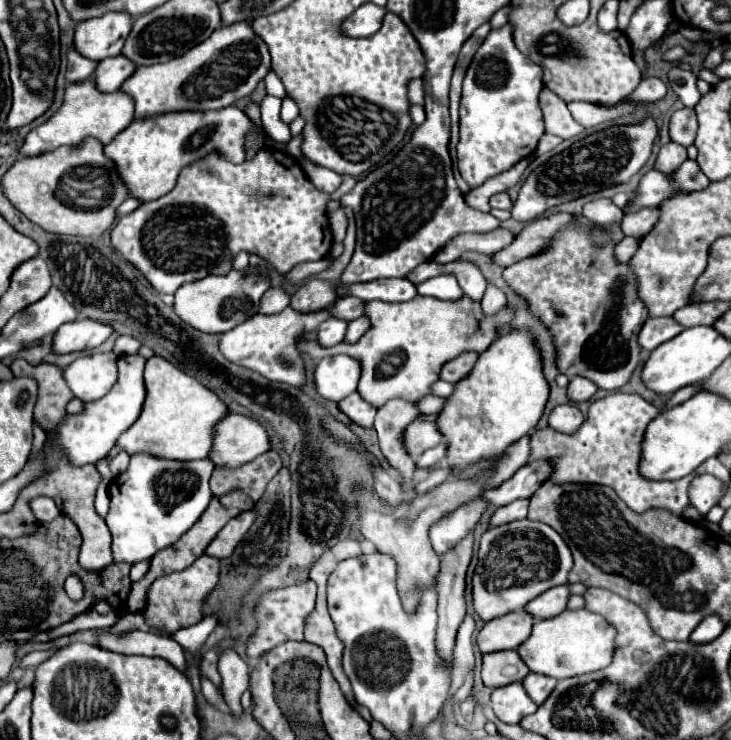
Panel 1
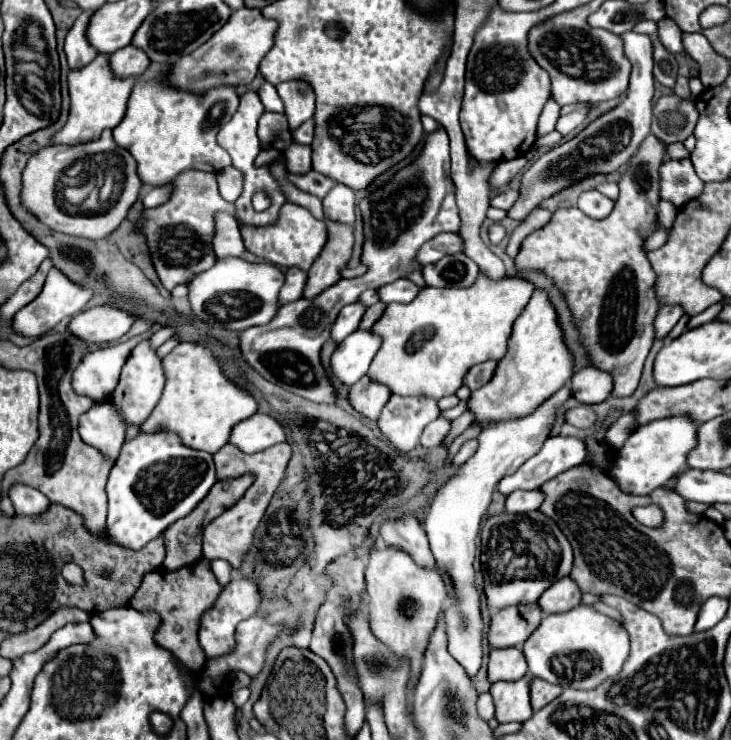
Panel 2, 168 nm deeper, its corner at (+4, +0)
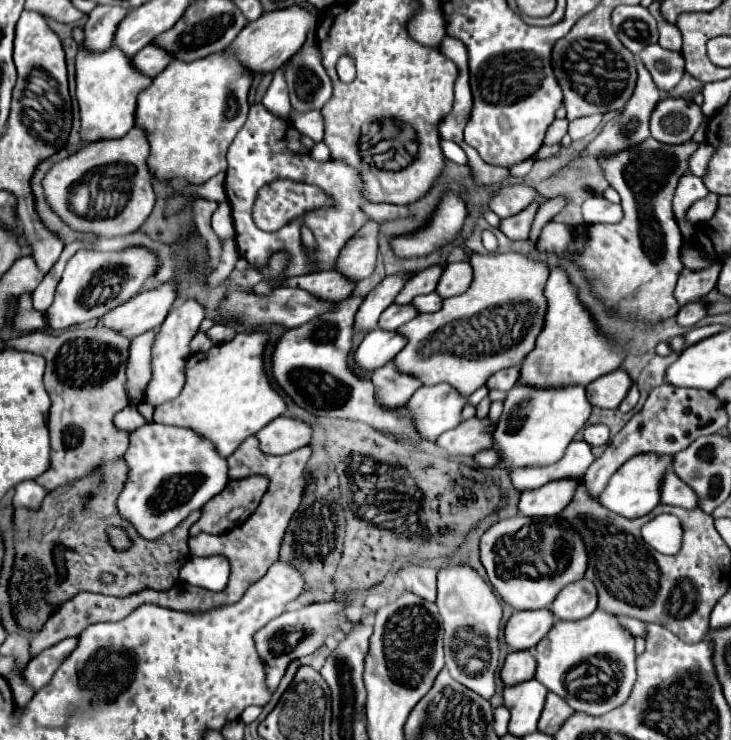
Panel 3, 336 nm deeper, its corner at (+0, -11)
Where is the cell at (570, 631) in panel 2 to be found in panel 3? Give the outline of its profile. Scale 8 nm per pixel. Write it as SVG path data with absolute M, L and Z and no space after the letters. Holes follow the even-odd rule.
M600 609L580 621L556 621L552 631L534 647L534 655L538 661L536 679L544 683L552 693L560 695L574 711L582 711L586 715L604 715L624 705L636 683L634 635L630 635L630 631L620 625L616 615Z

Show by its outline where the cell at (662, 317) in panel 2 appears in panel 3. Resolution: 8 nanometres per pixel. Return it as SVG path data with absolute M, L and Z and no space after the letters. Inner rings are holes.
M688 303L678 311L678 323L682 327L692 327L696 325L702 317L706 315L706 307L704 303Z

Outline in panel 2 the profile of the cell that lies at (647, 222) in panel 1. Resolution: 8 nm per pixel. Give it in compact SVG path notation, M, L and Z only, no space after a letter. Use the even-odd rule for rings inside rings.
M660 202L658 204L658 212L656 212L654 230L668 230L672 226L676 214L678 214L678 210L670 202Z

